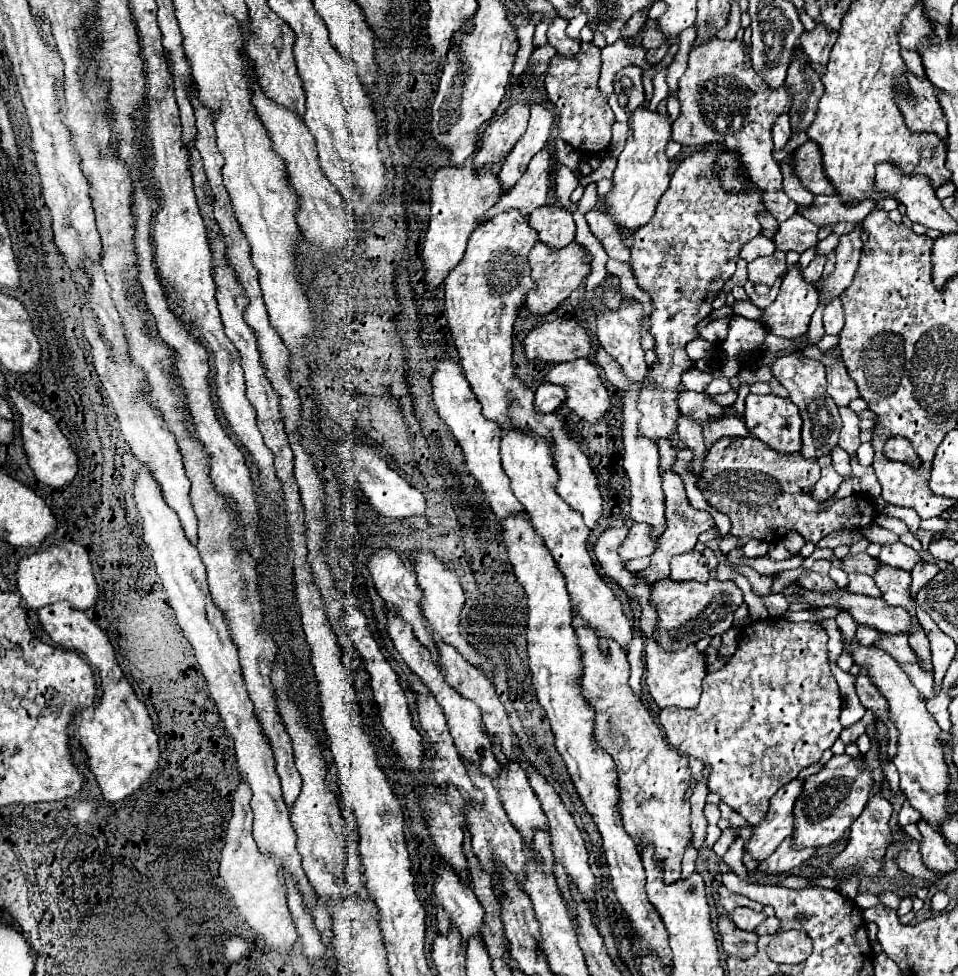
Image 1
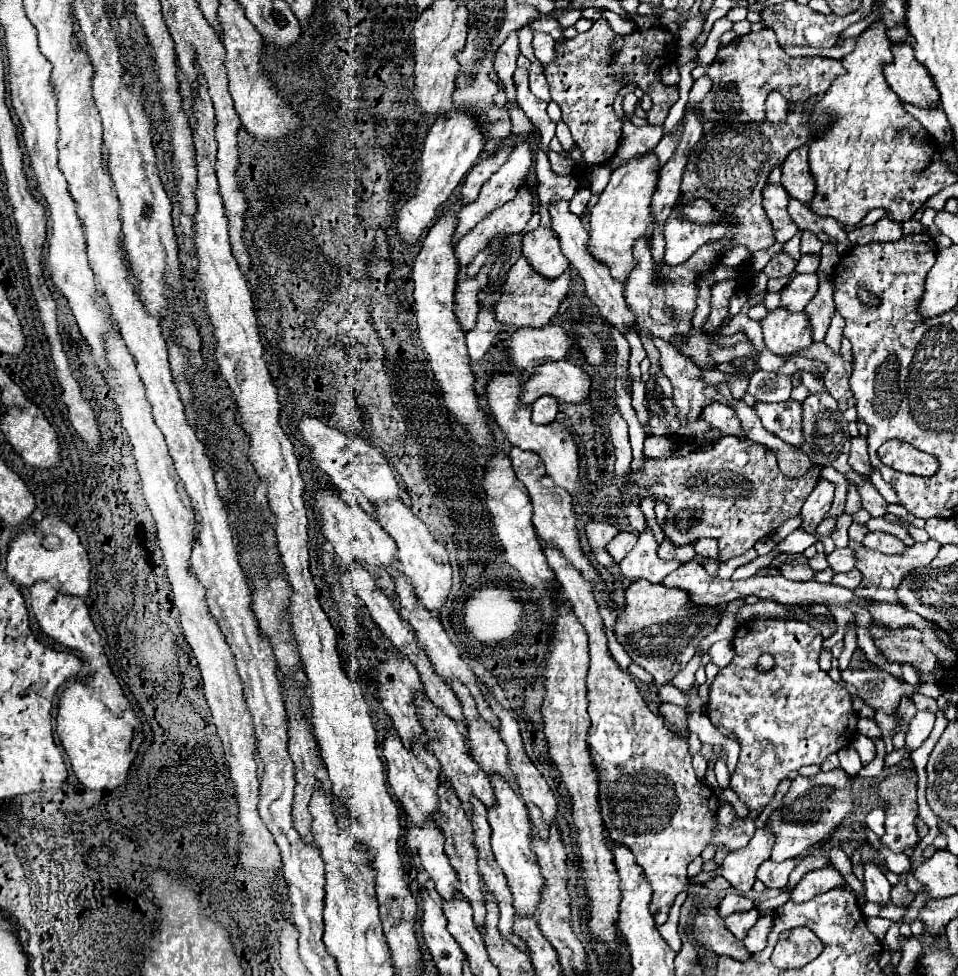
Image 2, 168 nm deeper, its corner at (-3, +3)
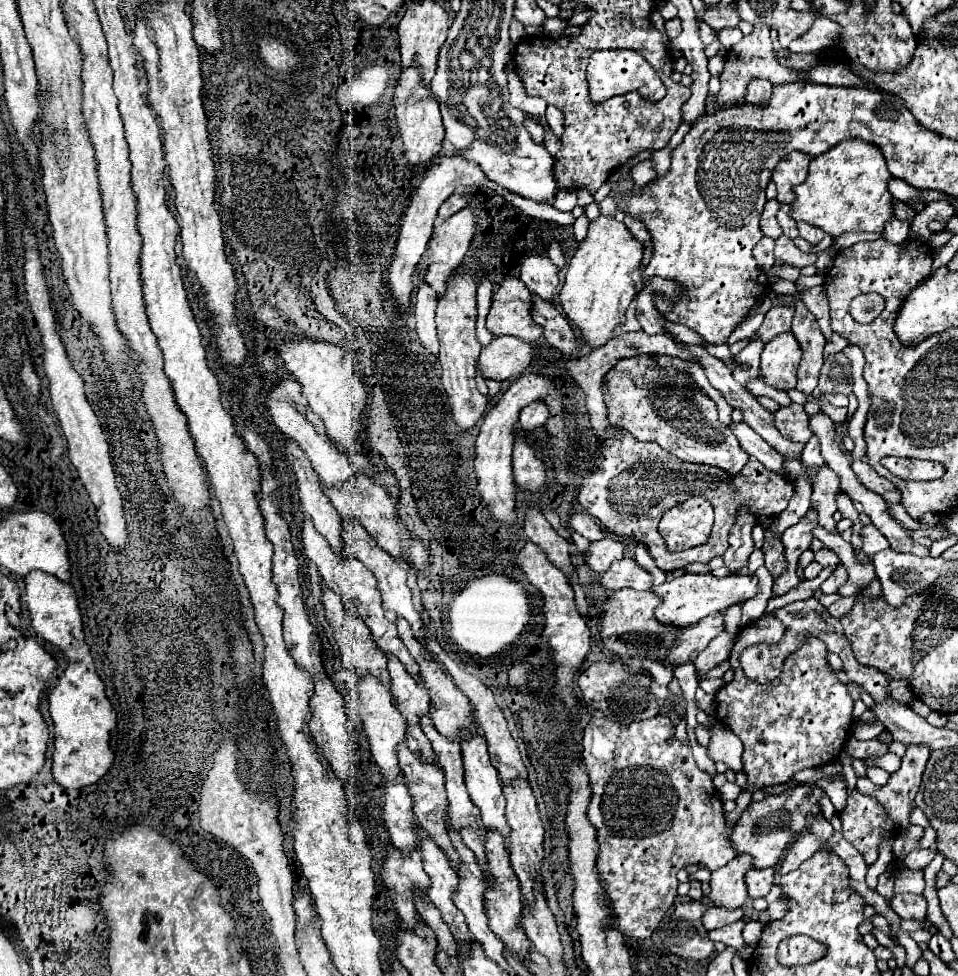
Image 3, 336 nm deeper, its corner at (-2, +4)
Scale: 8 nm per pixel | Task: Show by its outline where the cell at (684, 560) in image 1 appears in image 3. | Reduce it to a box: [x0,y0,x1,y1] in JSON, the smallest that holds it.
[651,574,757,628]

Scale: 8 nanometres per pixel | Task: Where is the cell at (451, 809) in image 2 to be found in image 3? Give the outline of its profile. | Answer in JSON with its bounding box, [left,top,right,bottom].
[397,744,457,866]

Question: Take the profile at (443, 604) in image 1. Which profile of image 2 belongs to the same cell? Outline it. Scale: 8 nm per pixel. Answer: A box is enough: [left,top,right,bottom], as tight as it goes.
[374,501,452,617]

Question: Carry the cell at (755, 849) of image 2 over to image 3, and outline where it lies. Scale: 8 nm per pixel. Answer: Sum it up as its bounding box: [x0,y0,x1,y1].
[703,854,751,910]

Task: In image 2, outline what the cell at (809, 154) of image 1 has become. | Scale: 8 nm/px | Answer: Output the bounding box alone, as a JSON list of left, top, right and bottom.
[782,147,814,203]

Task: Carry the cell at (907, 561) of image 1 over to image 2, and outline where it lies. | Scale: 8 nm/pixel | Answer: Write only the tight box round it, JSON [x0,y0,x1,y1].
[862,531,906,555]

